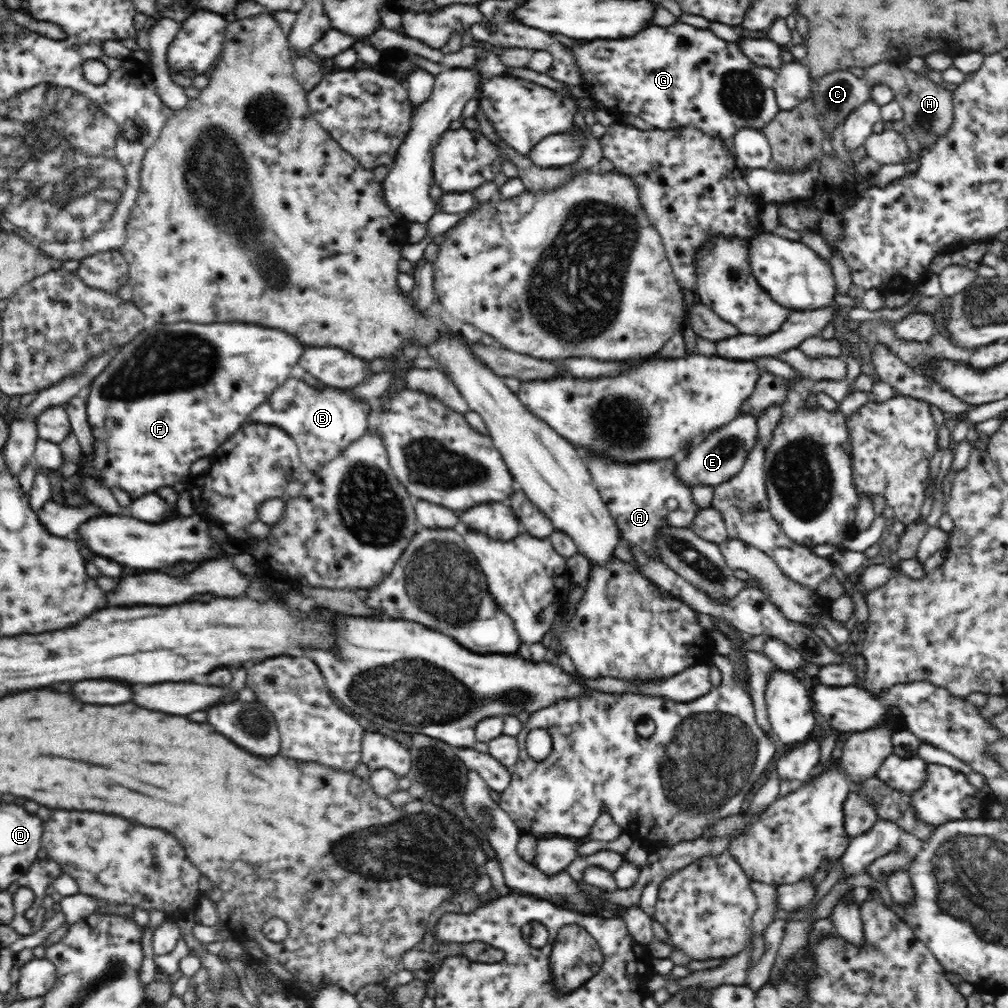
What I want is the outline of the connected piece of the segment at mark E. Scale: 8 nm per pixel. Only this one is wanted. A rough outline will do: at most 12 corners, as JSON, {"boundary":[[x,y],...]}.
{"boundary":[[740,415],[694,444],[676,475],[715,487],[742,471],[758,441]]}

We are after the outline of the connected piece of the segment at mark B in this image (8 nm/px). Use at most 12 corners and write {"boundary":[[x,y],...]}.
{"boundary":[[289,378],[247,420],[315,473],[368,429],[368,403]]}

